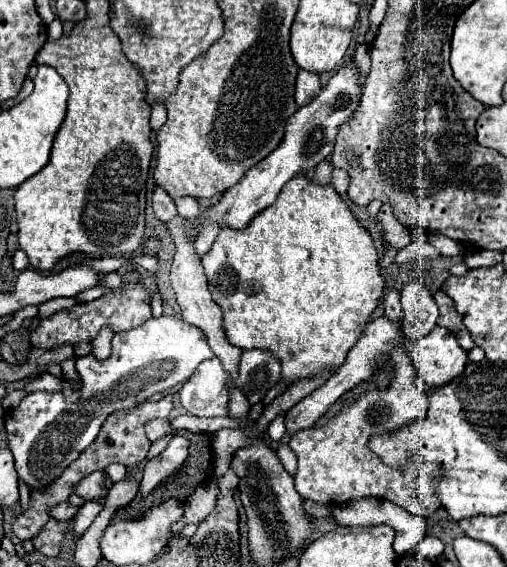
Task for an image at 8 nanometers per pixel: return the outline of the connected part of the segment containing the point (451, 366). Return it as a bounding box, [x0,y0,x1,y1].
[407,326,467,388]

